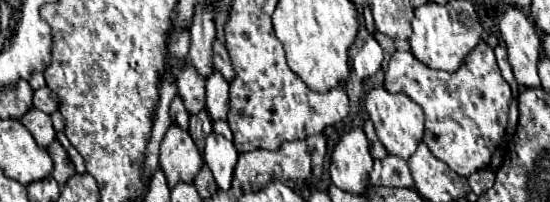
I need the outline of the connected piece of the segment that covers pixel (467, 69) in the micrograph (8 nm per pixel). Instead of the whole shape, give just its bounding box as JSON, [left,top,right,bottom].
[383,41,511,177]

